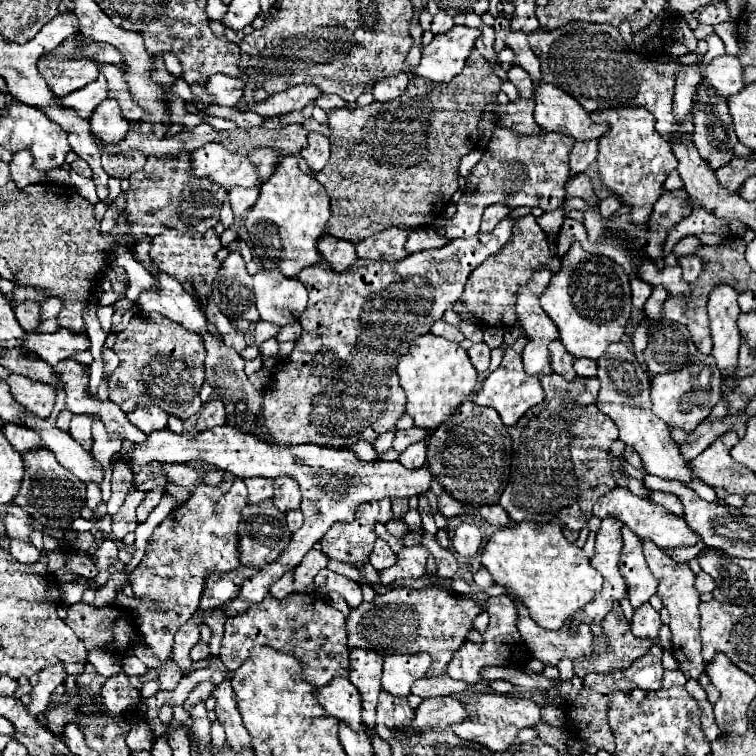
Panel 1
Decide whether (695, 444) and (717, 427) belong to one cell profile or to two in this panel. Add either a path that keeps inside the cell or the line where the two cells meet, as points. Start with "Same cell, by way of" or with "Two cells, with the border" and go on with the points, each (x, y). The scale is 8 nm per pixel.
Same cell, by way of (706, 437)

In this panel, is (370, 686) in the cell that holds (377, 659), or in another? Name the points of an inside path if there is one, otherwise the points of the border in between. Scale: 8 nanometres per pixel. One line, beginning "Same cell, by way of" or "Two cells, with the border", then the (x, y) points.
Same cell, by way of (366, 673)

